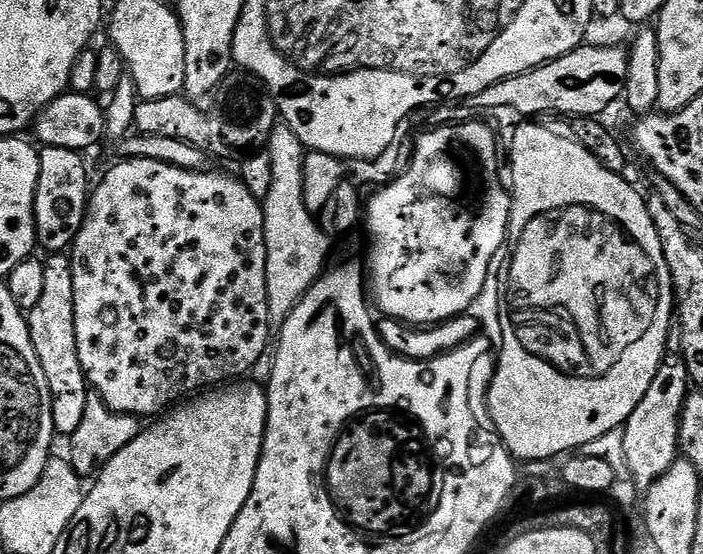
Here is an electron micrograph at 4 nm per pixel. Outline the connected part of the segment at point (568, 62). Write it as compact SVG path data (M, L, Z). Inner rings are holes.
M592 45L580 46L565 51L564 55L549 64L540 64L528 72L517 72L505 80L482 90L474 97L480 108L513 108L524 118L540 118L543 112L556 112L557 117L601 115L603 108L619 101L624 94L626 74L629 70L629 51L625 47L612 46L595 48Z

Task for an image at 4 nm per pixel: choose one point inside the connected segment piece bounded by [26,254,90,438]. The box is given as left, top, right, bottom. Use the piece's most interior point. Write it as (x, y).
(51, 324)

